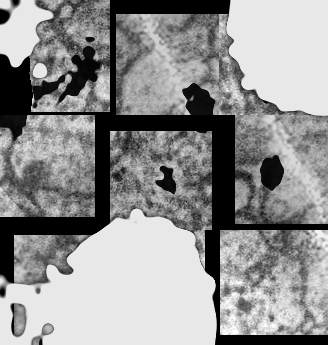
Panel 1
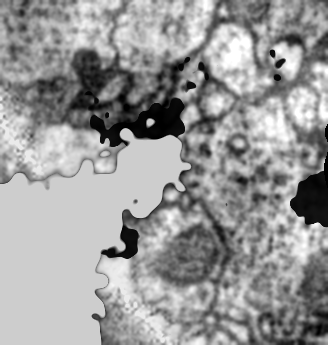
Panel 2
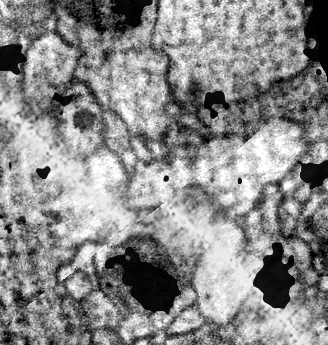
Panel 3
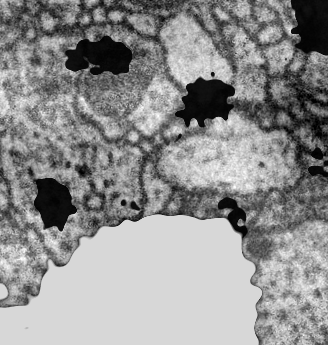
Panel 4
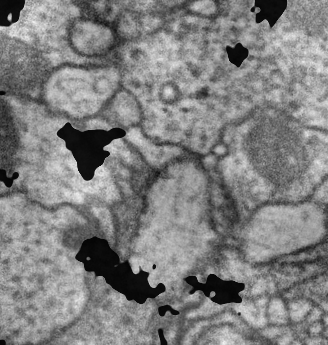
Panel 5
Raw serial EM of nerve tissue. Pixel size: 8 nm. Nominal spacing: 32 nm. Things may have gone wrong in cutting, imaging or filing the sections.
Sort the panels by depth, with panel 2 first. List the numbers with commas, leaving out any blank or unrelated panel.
2, 5, 4, 1, 3

